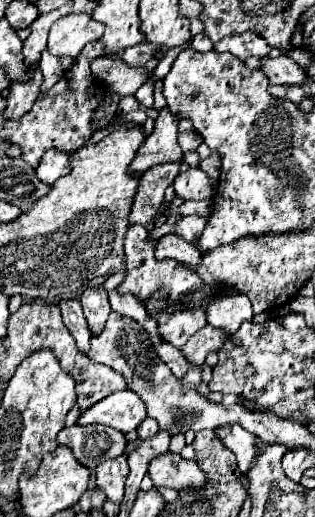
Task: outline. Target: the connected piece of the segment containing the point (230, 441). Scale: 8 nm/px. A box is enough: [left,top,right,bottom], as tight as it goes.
[216,425,256,473]

